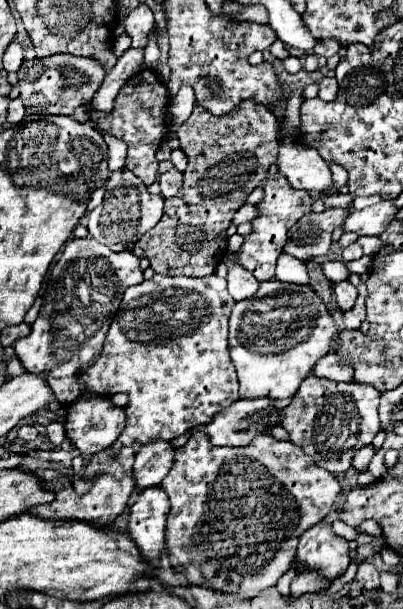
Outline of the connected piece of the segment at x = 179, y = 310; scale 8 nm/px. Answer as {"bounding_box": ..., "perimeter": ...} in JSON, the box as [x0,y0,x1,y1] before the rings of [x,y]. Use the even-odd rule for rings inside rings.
{"bounding_box":[80,274,240,456],"perimeter":[[[154,274],[154,278],[150,280],[144,280],[142,284],[138,286],[132,286],[124,292],[124,298],[122,298],[122,304],[120,304],[120,310],[116,312],[116,318],[112,320],[112,326],[110,326],[110,332],[106,336],[106,344],[104,344],[104,350],[98,358],[98,362],[80,376],[80,384],[88,390],[88,392],[94,392],[94,394],[118,394],[118,392],[124,392],[128,394],[130,402],[125,407],[126,425],[120,434],[120,438],[112,444],[112,450],[114,450],[114,456],[118,456],[120,448],[124,446],[132,446],[134,442],[138,444],[148,444],[152,440],[174,440],[178,436],[182,436],[188,428],[192,426],[200,426],[200,424],[208,424],[212,422],[212,418],[222,410],[222,408],[228,408],[232,402],[236,402],[240,396],[238,396],[238,378],[236,378],[236,370],[230,362],[230,354],[228,354],[228,318],[230,318],[230,312],[232,312],[232,306],[234,306],[234,298],[228,294],[228,288],[226,288],[226,280],[224,278],[218,278],[216,274],[212,276],[202,276],[202,278],[188,278],[188,276],[162,276],[162,274]]]}

